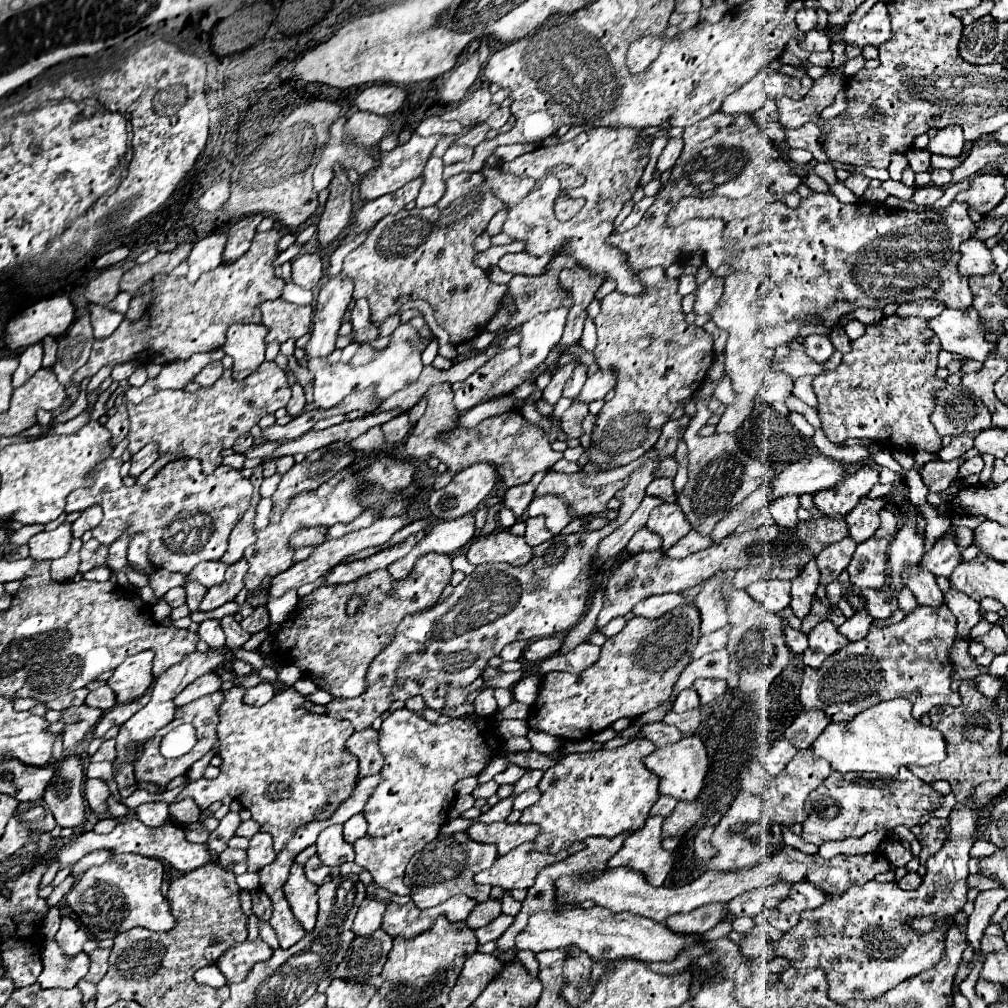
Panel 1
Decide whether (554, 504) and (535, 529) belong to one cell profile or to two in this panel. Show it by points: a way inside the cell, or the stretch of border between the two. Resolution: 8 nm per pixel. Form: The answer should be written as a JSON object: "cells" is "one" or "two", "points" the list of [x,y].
{"cells":"two","points":[[526,517],[543,516],[543,518],[545,518],[546,527],[553,533],[553,535]]}

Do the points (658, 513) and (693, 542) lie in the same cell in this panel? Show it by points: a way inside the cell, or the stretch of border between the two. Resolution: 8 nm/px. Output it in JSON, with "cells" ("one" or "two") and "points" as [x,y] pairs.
{"cells":"two","points":[[665,552],[668,551],[670,547],[673,547],[680,539],[682,539],[682,537],[685,537],[692,529]]}

